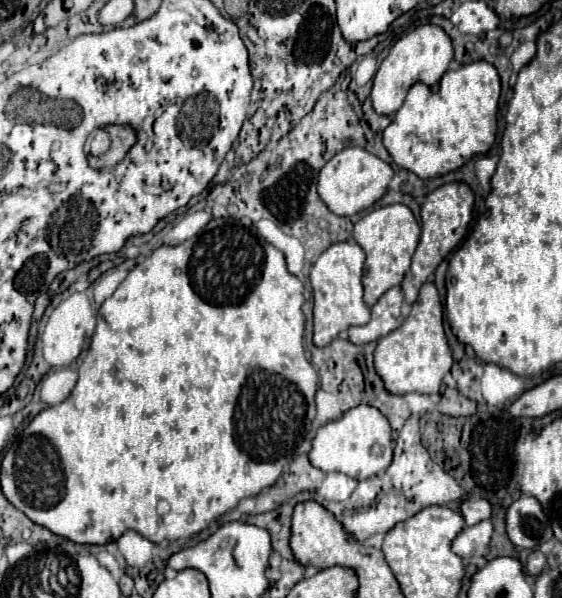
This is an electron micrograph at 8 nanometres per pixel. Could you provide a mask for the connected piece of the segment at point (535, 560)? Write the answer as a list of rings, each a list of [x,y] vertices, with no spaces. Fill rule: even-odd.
[[[536,550],[536,552],[532,552],[530,556],[528,556],[528,560],[526,560],[526,572],[528,572],[528,576],[538,576],[542,570],[546,568],[546,556],[540,552],[540,550]]]

